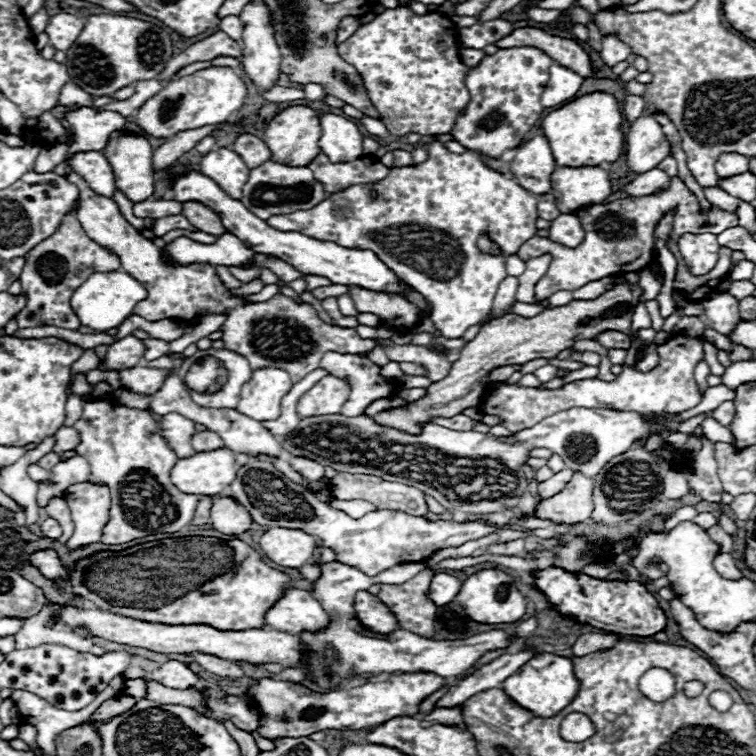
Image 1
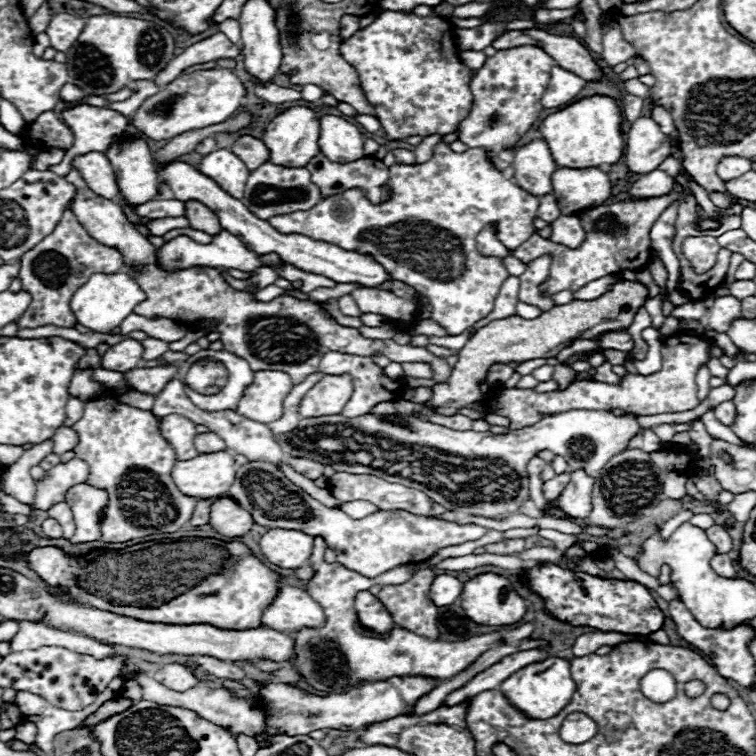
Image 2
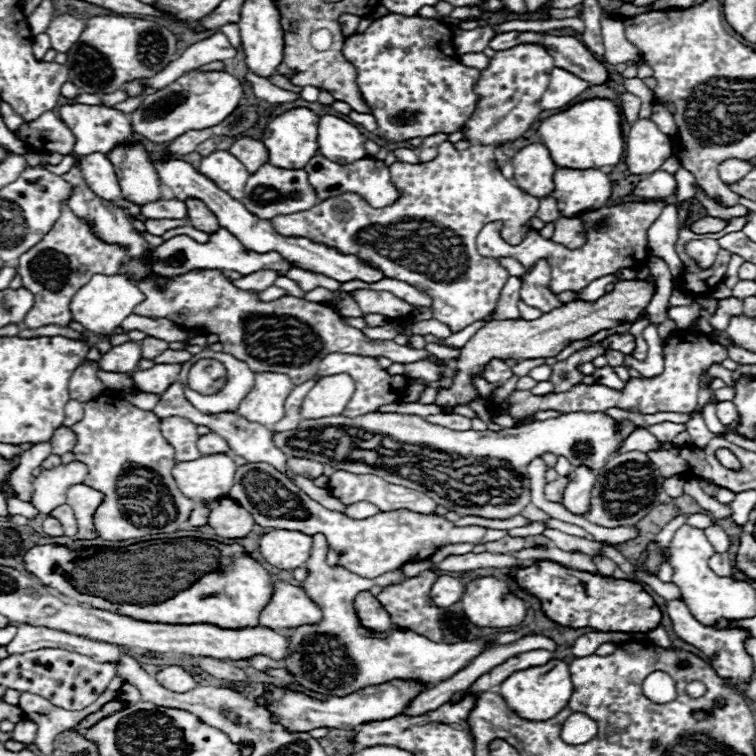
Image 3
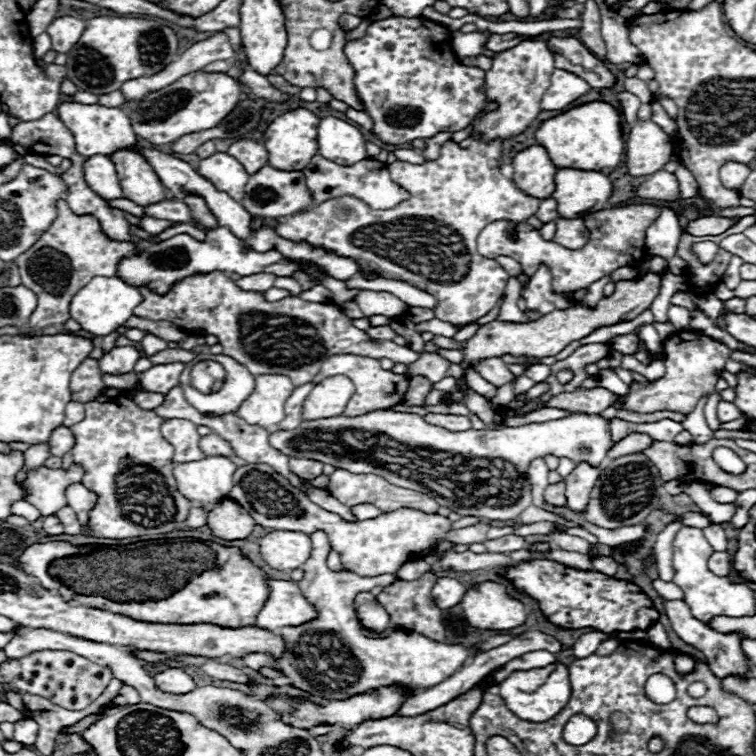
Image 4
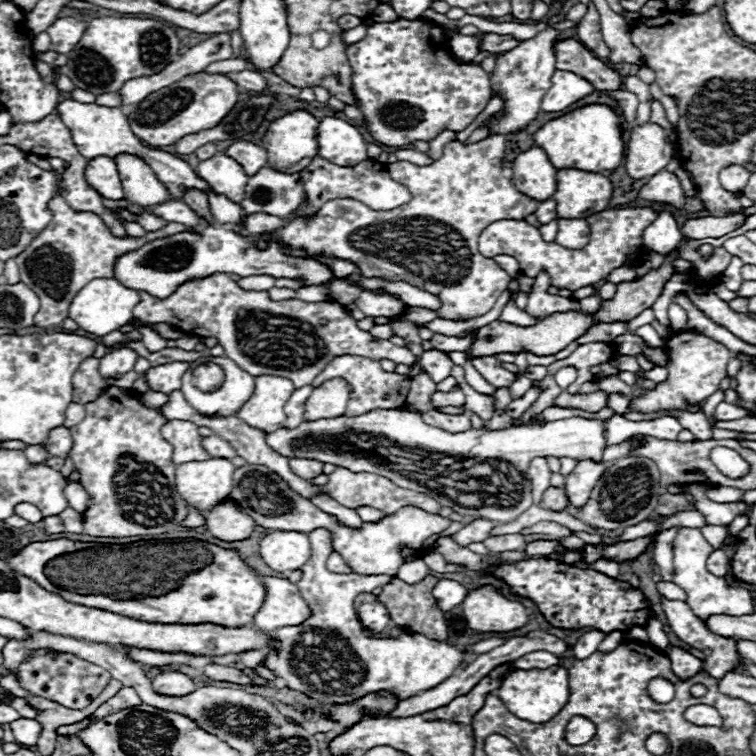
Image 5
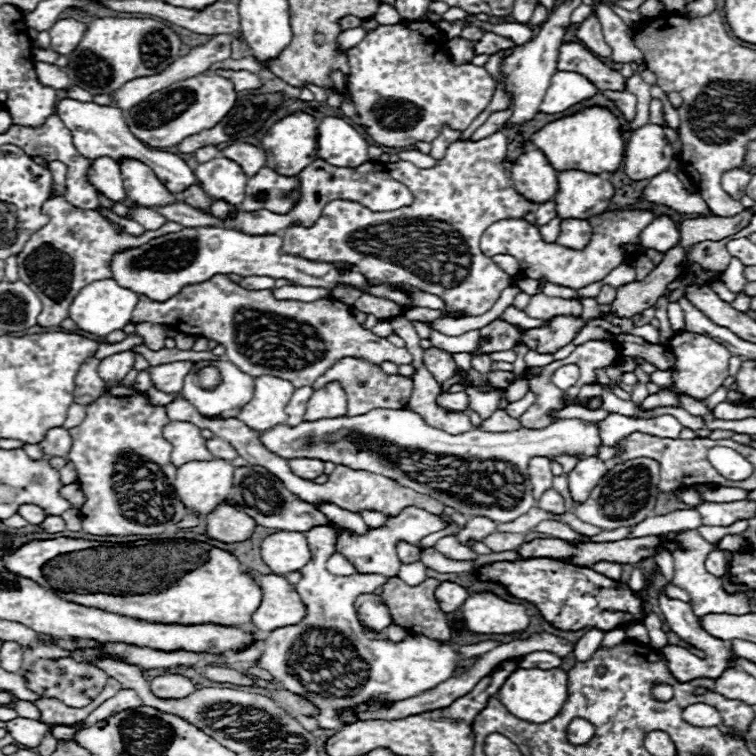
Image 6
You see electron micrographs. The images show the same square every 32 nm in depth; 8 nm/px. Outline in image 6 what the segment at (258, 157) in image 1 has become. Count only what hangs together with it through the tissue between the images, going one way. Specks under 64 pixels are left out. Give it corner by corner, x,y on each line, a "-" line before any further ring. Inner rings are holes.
236,142
232,146
228,146
226,150
222,150
222,154
226,158
232,158
236,164
242,166
242,170
252,176
256,174
256,170
266,166
266,154
262,148
248,144
248,142

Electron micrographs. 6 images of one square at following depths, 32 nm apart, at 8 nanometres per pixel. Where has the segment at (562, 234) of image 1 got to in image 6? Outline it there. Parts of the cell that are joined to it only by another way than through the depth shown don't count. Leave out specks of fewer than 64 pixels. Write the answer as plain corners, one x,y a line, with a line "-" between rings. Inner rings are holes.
562,220
556,242
568,248
584,248
590,242
590,236
592,228
586,220

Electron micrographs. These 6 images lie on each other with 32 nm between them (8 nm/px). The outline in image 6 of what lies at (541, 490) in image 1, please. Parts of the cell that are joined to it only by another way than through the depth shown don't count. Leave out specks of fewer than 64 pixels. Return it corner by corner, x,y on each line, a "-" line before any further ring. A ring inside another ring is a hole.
550,488
550,490
546,490
542,494
542,498
540,498
540,502
536,506
546,510
546,512
552,512
552,514
562,514
564,512
564,498
562,498
560,492

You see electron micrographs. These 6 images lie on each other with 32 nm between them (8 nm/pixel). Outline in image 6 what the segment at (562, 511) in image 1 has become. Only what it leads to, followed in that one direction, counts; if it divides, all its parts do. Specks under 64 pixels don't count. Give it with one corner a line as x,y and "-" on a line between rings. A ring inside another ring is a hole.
598,458
580,460
576,464
576,468
568,474
568,490
570,490
574,504
586,502
588,494
592,492
592,488
598,484
598,480
606,472
608,472
608,464
598,460

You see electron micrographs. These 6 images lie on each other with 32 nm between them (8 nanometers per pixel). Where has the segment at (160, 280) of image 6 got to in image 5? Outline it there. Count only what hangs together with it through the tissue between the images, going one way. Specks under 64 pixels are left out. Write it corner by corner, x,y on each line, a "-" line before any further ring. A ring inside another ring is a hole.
208,226
200,230
200,236
192,232
180,232
168,238
152,240
142,248
120,256
114,266
114,276
124,286
130,286
136,290
148,290
150,294
158,294
160,298
170,296
186,280
206,278
214,272
226,272
226,274
238,274
238,276
270,274
274,278
304,278
308,286
326,284
328,280
334,278
324,264
280,254
280,248
276,242
272,242
268,250
258,250
254,246
254,240
256,238
238,236
224,226

